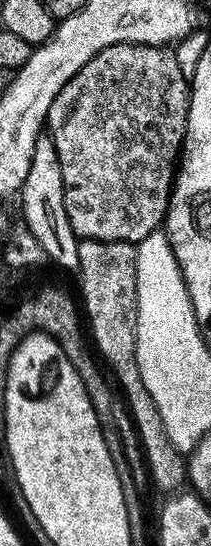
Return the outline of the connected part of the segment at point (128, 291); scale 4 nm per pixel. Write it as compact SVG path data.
M79 240L76 276L82 280L80 305L88 322L93 348L108 369L110 364L109 372L112 377L114 372L113 380L116 385L118 380L117 388L120 393L122 388L122 393L126 396L126 405L130 408L130 417L134 420L135 427L138 428L138 437L142 440L143 451L146 452L146 465L150 468L150 477L154 480L155 487L163 489L163 494L170 495L187 484L188 461L179 449L172 447L168 431L164 427L164 419L160 419L160 411L156 411L156 403L152 403L152 395L148 395L148 387L144 387L144 379L140 379L140 367L136 359L137 254L137 248L128 241Z

